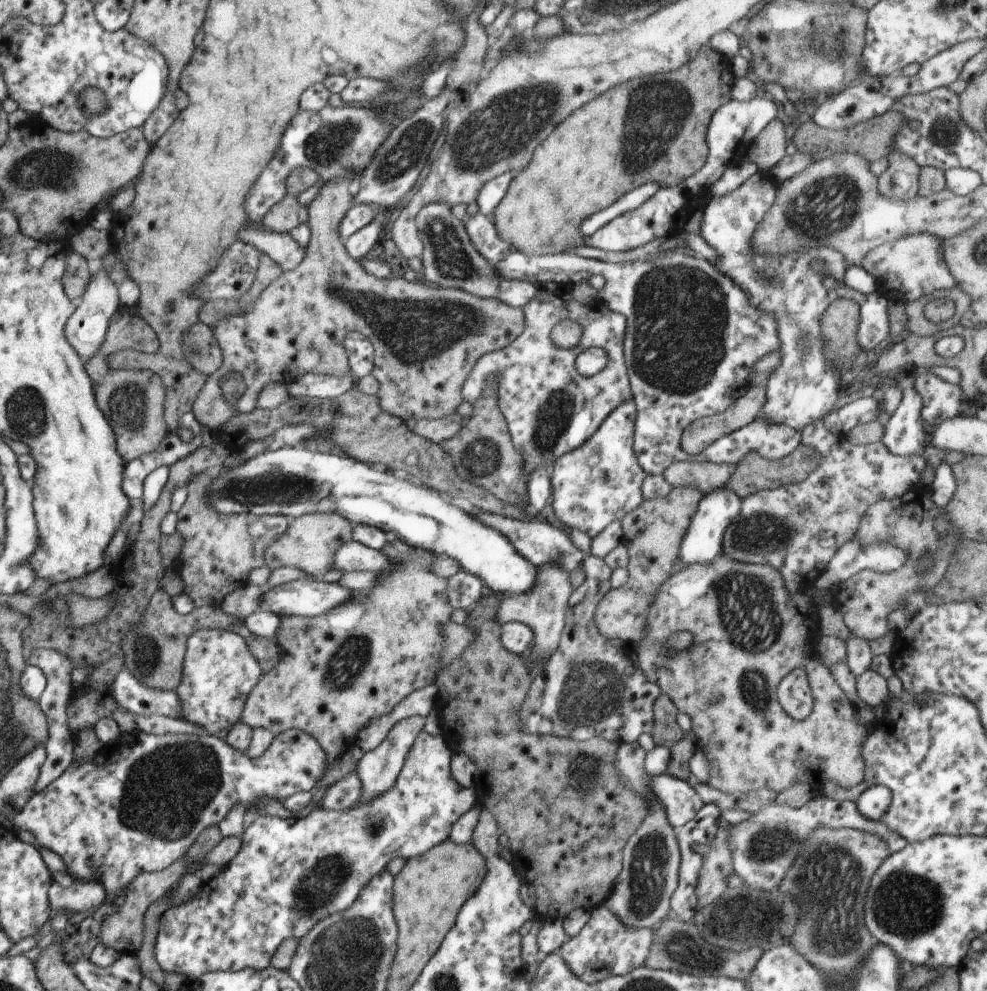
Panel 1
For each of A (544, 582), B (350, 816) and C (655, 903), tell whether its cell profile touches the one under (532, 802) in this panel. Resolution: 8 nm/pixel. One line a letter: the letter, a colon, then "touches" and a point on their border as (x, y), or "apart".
A: touches (497, 608)
B: touches (446, 742)
C: touches (621, 857)

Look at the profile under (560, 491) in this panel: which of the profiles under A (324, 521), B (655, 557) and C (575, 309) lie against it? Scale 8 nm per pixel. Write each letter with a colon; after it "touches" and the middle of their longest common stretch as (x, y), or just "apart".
A: apart
B: touches (631, 510)
C: touches (590, 435)

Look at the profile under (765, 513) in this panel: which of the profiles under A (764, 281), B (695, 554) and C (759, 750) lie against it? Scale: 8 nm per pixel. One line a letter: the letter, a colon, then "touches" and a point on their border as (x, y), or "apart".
A: touches (809, 423)
B: touches (728, 523)
C: touches (765, 564)

